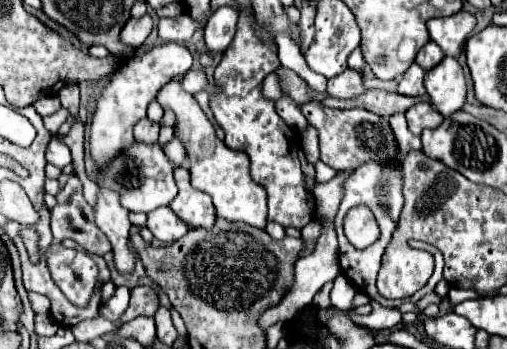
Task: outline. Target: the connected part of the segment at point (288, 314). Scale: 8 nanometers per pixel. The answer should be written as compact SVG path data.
M324 222L322 224L322 234L320 238L316 240L316 250L310 254L310 256L304 256L296 262L296 268L294 268L294 284L292 288L288 290L288 294L282 298L282 302L278 306L272 306L268 308L260 320L258 320L258 326L262 330L268 330L270 326L274 326L276 322L290 322L292 318L300 316L302 310L312 302L314 294L326 284L326 282L332 282L338 274L340 274L340 265L338 264L337 252L337 234L334 230L334 222Z

